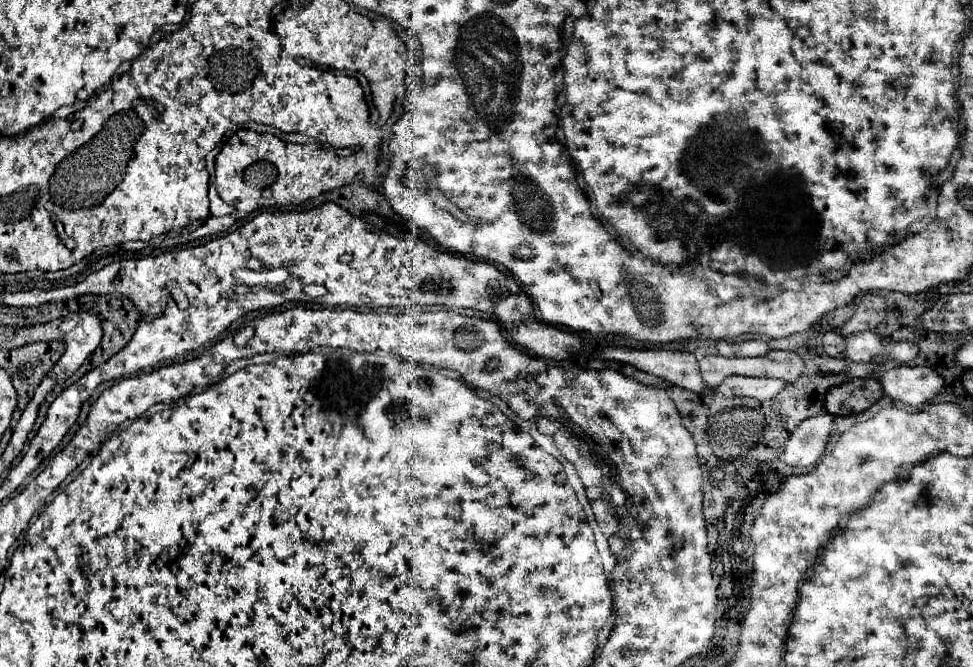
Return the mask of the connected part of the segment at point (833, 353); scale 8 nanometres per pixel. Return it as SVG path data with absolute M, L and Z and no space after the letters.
M828 331L826 333L826 353L830 357L838 357L838 355L844 353L844 349L846 349L844 337L840 333L836 333L836 331Z

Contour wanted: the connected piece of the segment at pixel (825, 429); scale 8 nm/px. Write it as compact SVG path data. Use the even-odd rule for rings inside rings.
M830 413L804 419L794 433L790 435L784 457L790 467L812 467L824 455L830 431L834 427L834 419Z

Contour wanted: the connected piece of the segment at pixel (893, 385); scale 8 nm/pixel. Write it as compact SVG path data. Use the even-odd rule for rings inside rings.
M900 365L886 371L880 377L880 385L884 389L884 395L888 395L890 399L902 401L912 407L922 407L942 391L944 381L930 367Z

